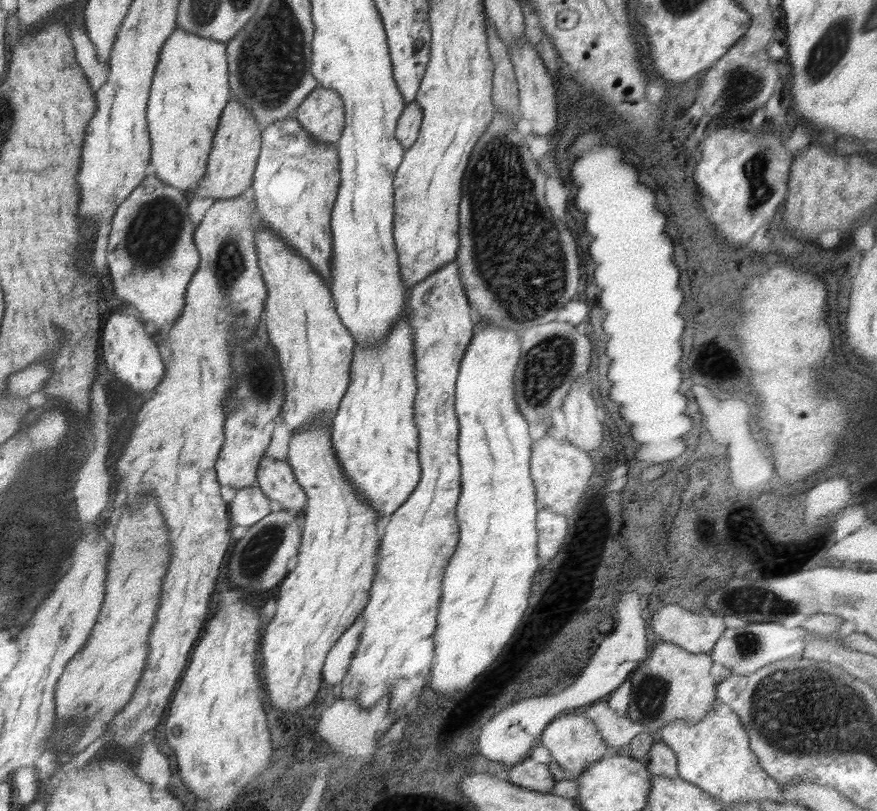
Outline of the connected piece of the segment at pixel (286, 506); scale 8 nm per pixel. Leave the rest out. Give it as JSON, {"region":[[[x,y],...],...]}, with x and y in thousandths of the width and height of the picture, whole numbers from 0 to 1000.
{"region":[[[300,561],[294,572],[292,599],[310,619],[314,629],[328,629],[335,634],[347,630],[350,612],[339,597],[327,567],[308,567]]]}

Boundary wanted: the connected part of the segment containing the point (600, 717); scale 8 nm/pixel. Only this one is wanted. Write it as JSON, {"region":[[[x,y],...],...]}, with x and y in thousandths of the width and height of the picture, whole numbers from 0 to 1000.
{"region":[[[680,866],[675,871],[670,868],[666,880],[677,890],[697,928],[712,927],[726,905],[737,901],[734,895],[721,890],[715,882],[702,883],[702,878],[689,866]]]}

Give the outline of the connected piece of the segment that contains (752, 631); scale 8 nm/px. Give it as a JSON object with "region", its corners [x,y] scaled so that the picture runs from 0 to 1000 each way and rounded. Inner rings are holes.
{"region":[[[889,767],[849,769],[846,774],[835,774],[835,772],[839,769],[830,771],[808,808],[814,816],[822,818],[835,830],[844,831],[844,834],[853,834],[873,819],[883,819],[905,806],[914,806],[924,789],[924,781],[914,772],[892,772]]]}

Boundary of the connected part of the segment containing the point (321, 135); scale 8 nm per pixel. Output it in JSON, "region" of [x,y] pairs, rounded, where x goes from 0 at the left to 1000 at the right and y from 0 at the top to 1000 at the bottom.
{"region":[[[365,106],[347,122],[335,145],[363,176],[384,176],[393,157],[393,136],[389,116]]]}

